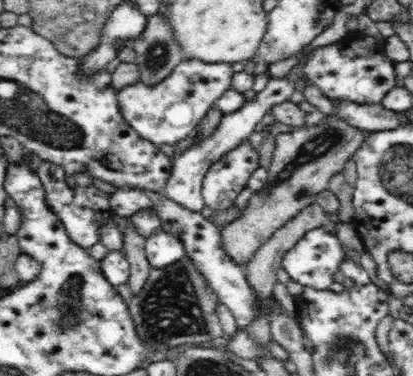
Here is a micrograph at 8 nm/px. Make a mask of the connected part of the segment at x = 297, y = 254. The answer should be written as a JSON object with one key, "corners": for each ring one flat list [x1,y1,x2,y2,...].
{"corners":[[322,227,309,230,302,236,295,247,291,248,284,256,282,267,295,282,317,290,329,289,333,284,333,274,340,269,340,265,347,259,343,252,340,240,328,234]]}

